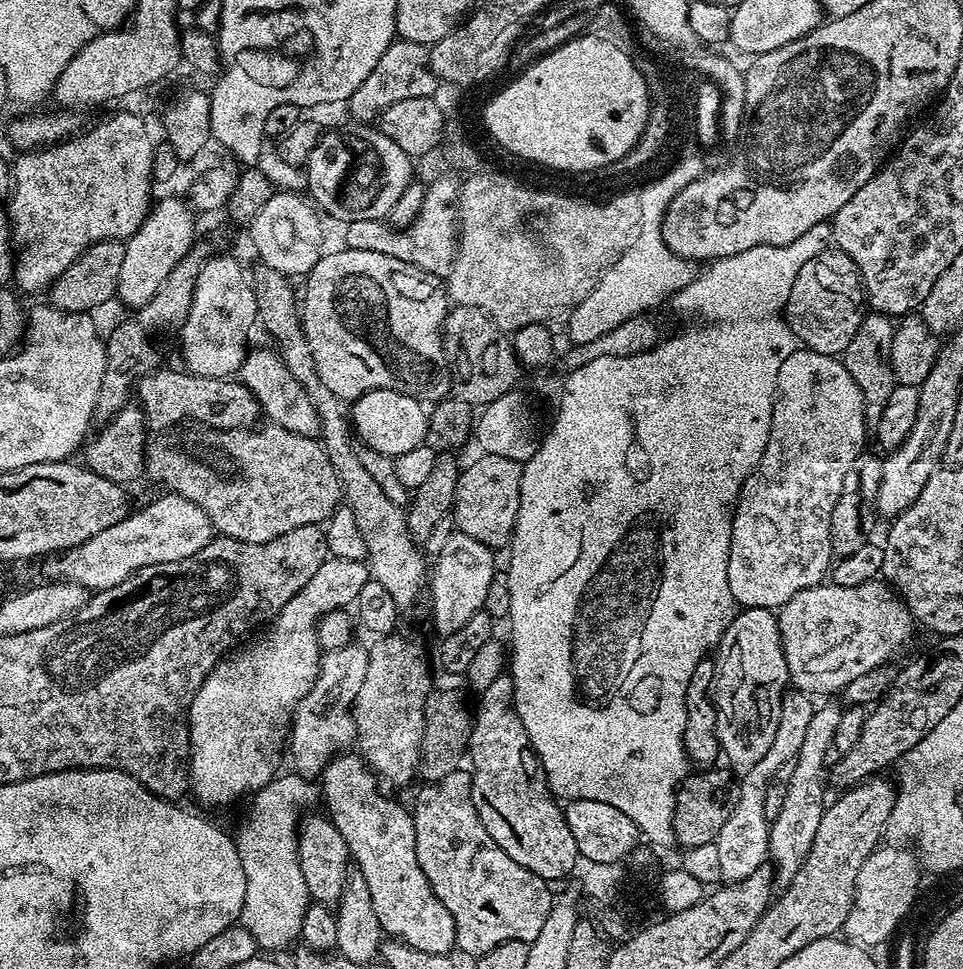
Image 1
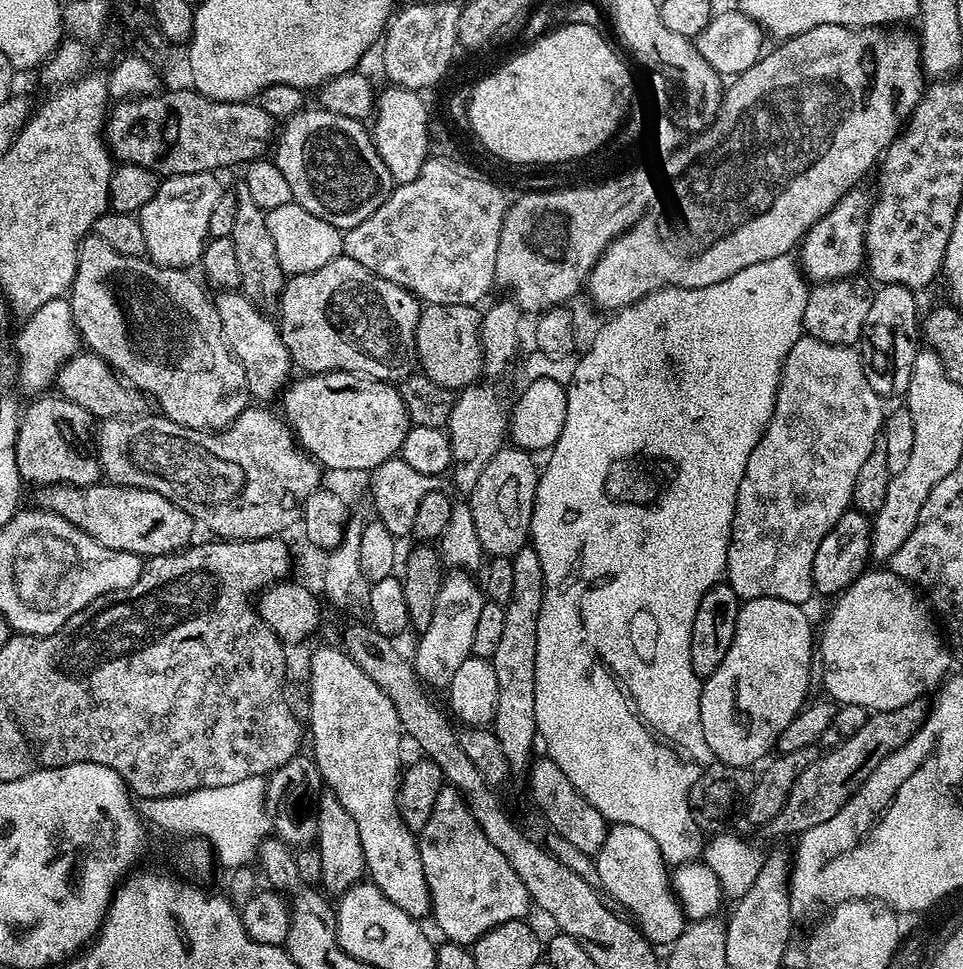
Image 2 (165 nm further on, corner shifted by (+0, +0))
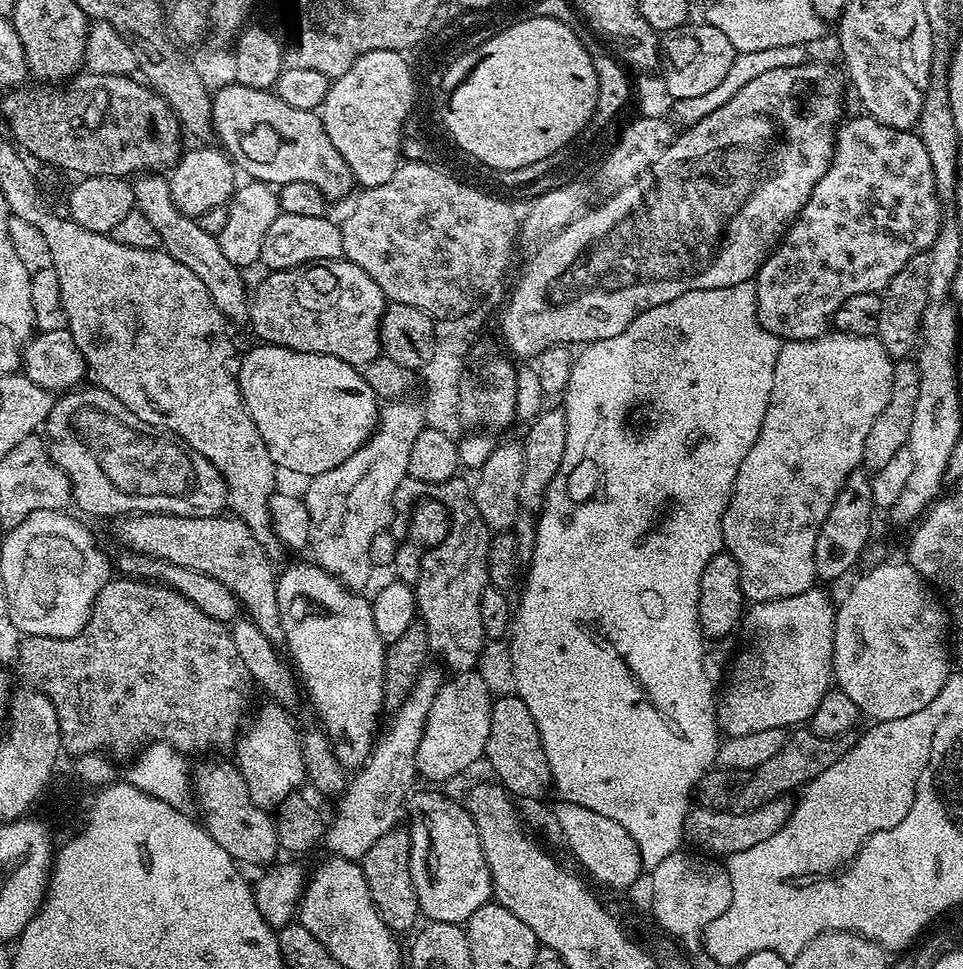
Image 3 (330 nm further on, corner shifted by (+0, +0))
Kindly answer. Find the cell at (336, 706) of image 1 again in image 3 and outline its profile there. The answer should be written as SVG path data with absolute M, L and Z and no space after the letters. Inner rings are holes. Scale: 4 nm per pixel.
M401 398L397 400L389 401L385 403L380 410L380 414L377 417L376 429L373 432L371 438L359 448L358 451L355 451L350 458L346 459L345 462L342 462L341 466L334 467L333 470L328 470L324 474L316 475L311 477L311 480L307 483L309 484L306 493L304 493L304 499L307 502L307 509L310 510L310 544L309 551L313 552L313 559L315 563L319 565L320 568L324 568L332 576L339 576L340 581L343 582L345 586L351 589L354 592L363 593L367 591L366 589L371 580L372 580L372 571L374 571L374 565L372 559L370 558L370 543L374 540L374 535L378 532L387 529L393 518L393 496L394 491L398 488L400 482L402 482L405 477L408 475L408 468L410 462L410 453L411 447L414 446L415 439L418 438L425 425L424 421L424 410L423 407L417 402L410 402L408 398Z

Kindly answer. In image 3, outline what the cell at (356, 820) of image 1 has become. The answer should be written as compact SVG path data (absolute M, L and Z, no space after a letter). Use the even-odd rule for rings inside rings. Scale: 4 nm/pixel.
M309 562L309 564L292 564L292 565L290 565L290 566L289 566L289 568L288 568L288 569L286 569L286 570L285 570L285 572L283 572L283 571L281 571L281 572L280 572L280 573L279 573L279 576L278 576L278 579L277 579L277 582L276 582L276 593L277 593L277 594L278 594L278 614L279 614L279 615L280 615L280 621L281 621L281 622L282 622L282 630L283 630L283 631L284 631L284 638L283 638L283 643L284 643L284 644L285 644L285 645L287 645L287 644L288 644L288 652L289 652L289 653L288 653L288 652L287 652L287 655L288 655L288 656L289 656L289 657L290 657L290 660L291 660L291 656L290 656L290 655L292 655L292 660L293 660L293 661L292 661L292 660L291 660L291 663L292 663L292 664L293 664L293 665L294 665L294 668L295 668L295 664L294 664L294 663L296 663L296 668L297 668L297 669L296 669L296 668L295 668L295 671L296 671L296 672L297 672L297 673L298 673L298 676L299 676L299 672L298 672L298 671L300 671L300 676L301 676L301 677L300 677L300 676L299 676L299 679L300 679L300 680L301 680L301 681L302 681L302 684L303 684L303 680L302 680L302 679L304 679L304 684L305 684L305 686L306 686L306 687L308 687L308 696L309 696L309 698L310 698L310 699L312 699L312 704L313 704L313 706L314 706L314 707L316 707L316 712L317 712L317 714L318 714L318 715L320 715L320 720L321 720L321 722L322 722L322 723L324 723L324 725L322 725L322 731L323 731L323 733L324 733L324 735L325 735L325 736L327 736L327 738L328 738L328 740L329 740L329 741L330 741L330 742L331 742L331 744L332 744L332 749L333 749L333 750L334 750L334 754L335 754L335 755L336 755L336 757L337 757L337 758L338 758L338 762L339 762L339 763L340 763L340 765L341 765L341 766L343 766L343 767L344 767L344 769L346 769L346 770L356 770L356 769L359 769L359 768L360 768L360 767L361 767L361 766L363 766L363 764L364 764L364 763L366 763L366 762L367 762L367 761L368 761L368 758L369 758L369 756L371 756L371 755L372 755L372 749L373 749L373 747L374 747L374 737L375 737L375 736L376 736L376 735L377 735L377 732L376 732L376 723L378 723L378 722L379 722L379 720L380 720L380 712L381 712L381 713L383 713L383 712L384 712L384 711L385 711L385 707L384 707L384 654L385 654L385 651L386 651L386 645L385 645L385 643L384 643L384 640L383 640L383 639L382 639L382 638L378 638L378 630L374 630L374 614L373 614L373 613L372 613L372 606L371 606L371 603L370 603L370 600L369 600L369 597L368 597L368 596L367 596L367 595L364 595L364 594L361 594L361 593L359 593L359 592L354 592L354 591L352 591L352 590L351 590L351 589L349 589L349 588L348 588L348 587L347 587L347 586L345 586L345 585L344 585L344 584L343 584L343 582L342 582L342 581L340 581L340 578L339 578L339 576L332 576L332 575L331 575L331 574L330 574L330 573L328 573L328 572L327 572L327 570L326 570L326 569L324 569L324 568L320 568L320 567L319 567L319 565L318 565L318 564L317 564L317 563L315 563L315 562Z

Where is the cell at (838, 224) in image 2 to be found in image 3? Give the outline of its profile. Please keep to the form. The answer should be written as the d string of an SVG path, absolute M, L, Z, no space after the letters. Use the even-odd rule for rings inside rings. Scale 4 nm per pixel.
M859 114L853 120L845 119L836 129L832 149L832 161L826 174L818 178L806 206L788 225L781 241L772 249L759 272L754 277L756 285L756 317L770 334L785 340L809 340L829 331L838 306L854 294L877 294L910 262L910 258L927 253L931 249L936 232L924 228L920 220L941 219L942 201L936 193L934 170L930 166L930 154L922 146L915 131L891 128L878 122L873 116ZM816 256L824 260L828 271L828 288L824 280L816 276Z

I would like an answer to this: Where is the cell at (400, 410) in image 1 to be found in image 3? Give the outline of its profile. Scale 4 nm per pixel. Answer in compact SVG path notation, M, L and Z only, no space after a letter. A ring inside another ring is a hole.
M260 342L255 346L257 348L250 349L241 360L239 357L236 381L240 383L246 410L250 418L254 418L254 426L258 426L258 434L262 442L266 442L266 450L270 450L270 458L276 463L277 469L284 471L285 468L305 478L324 474L341 466L371 438L381 405L357 365L347 364L342 362L342 358L326 354L295 352L277 344Z

